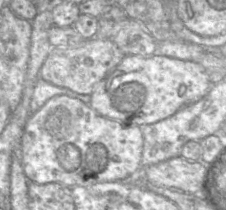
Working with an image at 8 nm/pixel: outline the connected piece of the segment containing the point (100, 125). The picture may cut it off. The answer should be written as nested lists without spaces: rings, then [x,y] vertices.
[[[57,95],[28,117],[20,141],[21,161],[29,182],[37,184],[56,182],[72,188],[100,182],[129,181],[142,170],[143,144],[140,126],[126,125],[102,116],[77,98]]]

